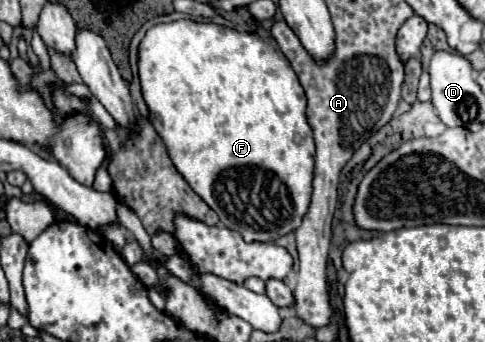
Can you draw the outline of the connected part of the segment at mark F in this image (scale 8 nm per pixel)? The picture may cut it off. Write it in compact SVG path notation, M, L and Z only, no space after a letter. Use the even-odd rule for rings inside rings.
M177 20L171 24L153 26L139 44L139 80L143 98L149 108L149 120L157 130L157 134L161 136L161 140L165 142L175 168L183 174L189 186L201 196L201 200L217 212L225 228L239 232L245 242L275 242L277 238L287 236L301 226L301 220L311 204L311 192L313 192L315 140L313 140L313 128L309 126L307 120L307 96L289 60L283 56L283 52L277 48L277 42L269 34L237 32L213 22L193 22L193 20Z

